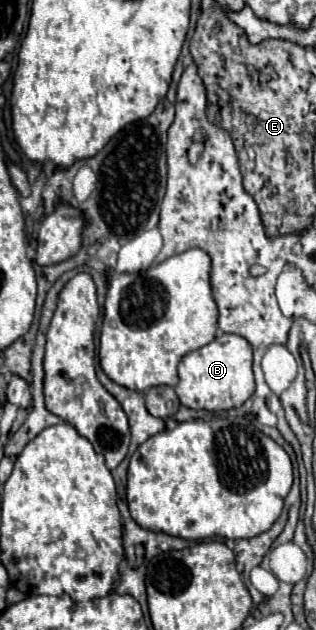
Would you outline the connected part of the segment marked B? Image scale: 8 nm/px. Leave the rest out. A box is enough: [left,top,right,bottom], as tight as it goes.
[175,333,255,411]

